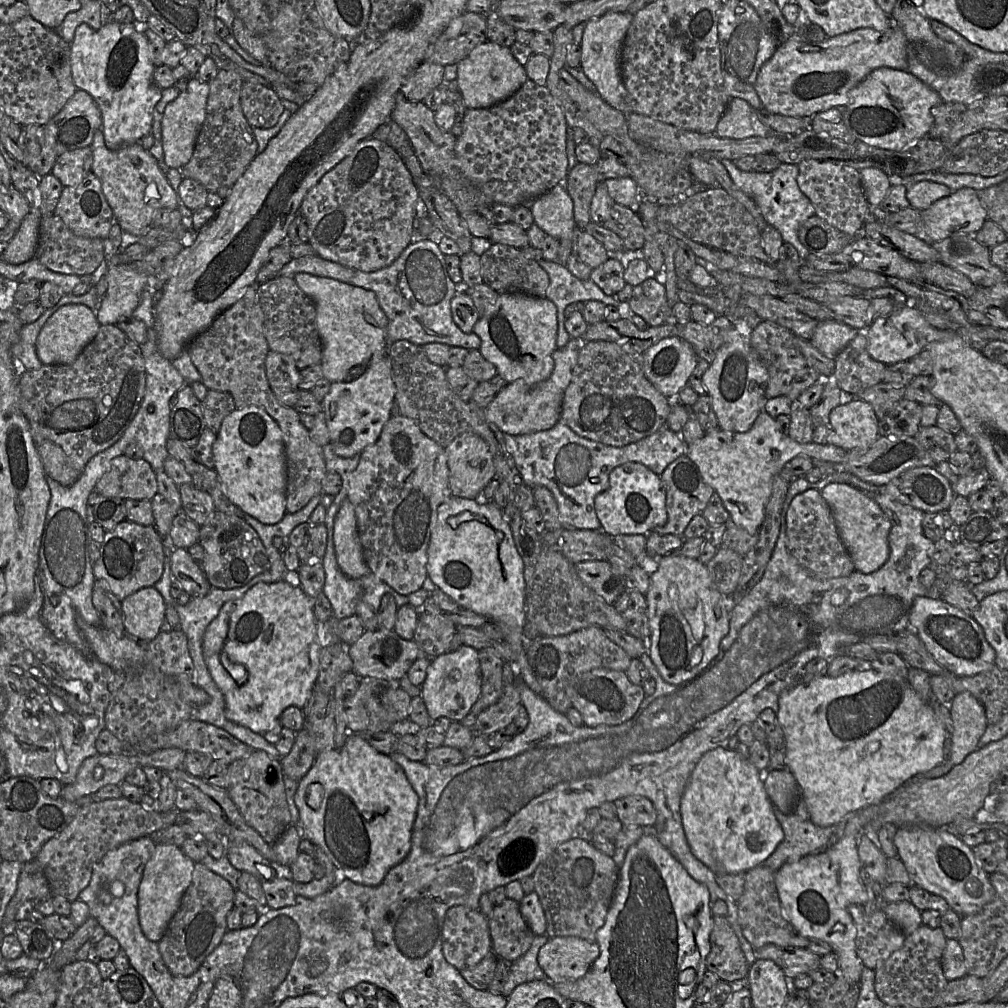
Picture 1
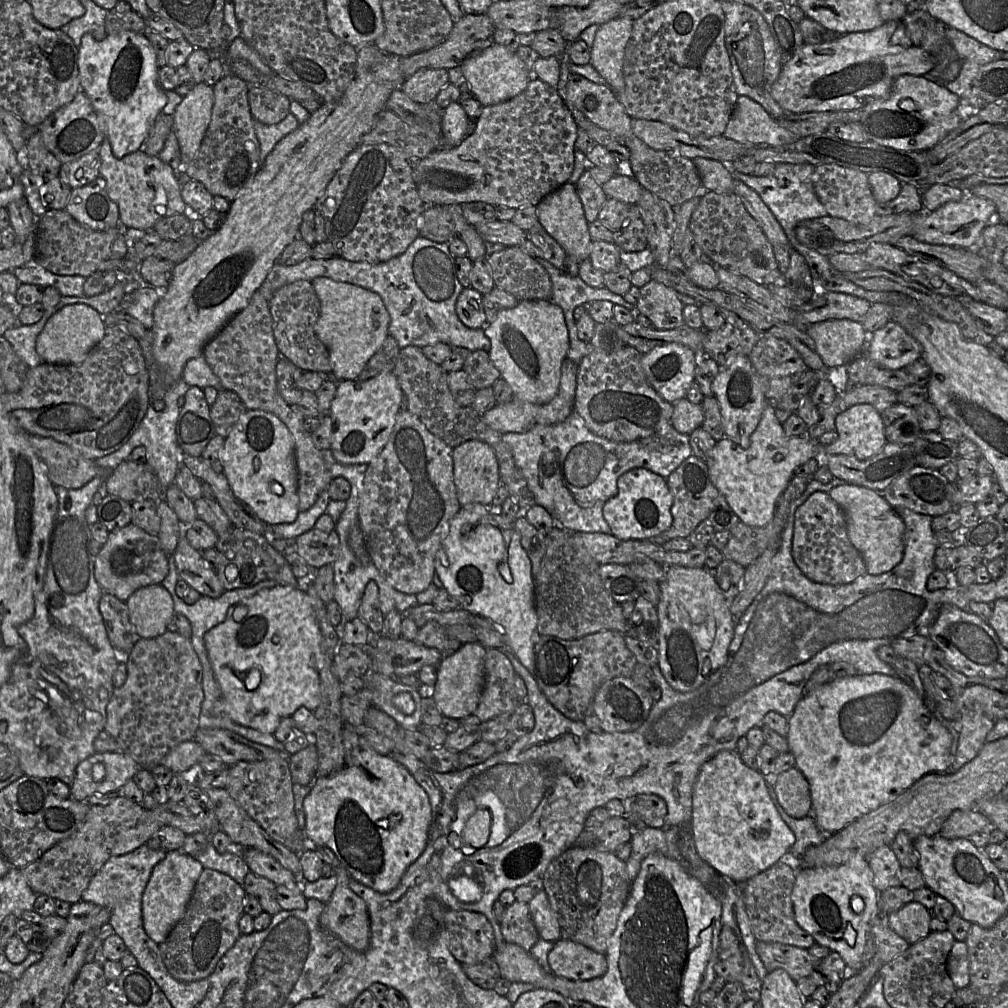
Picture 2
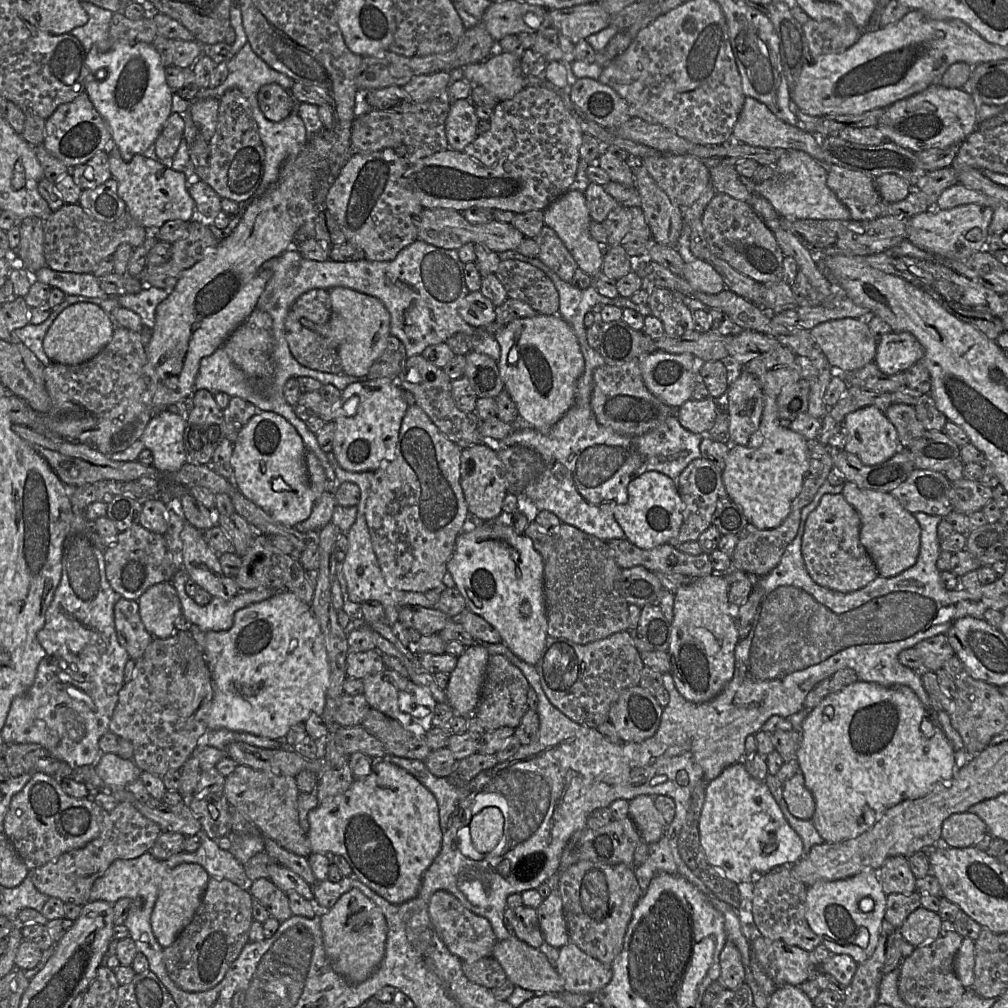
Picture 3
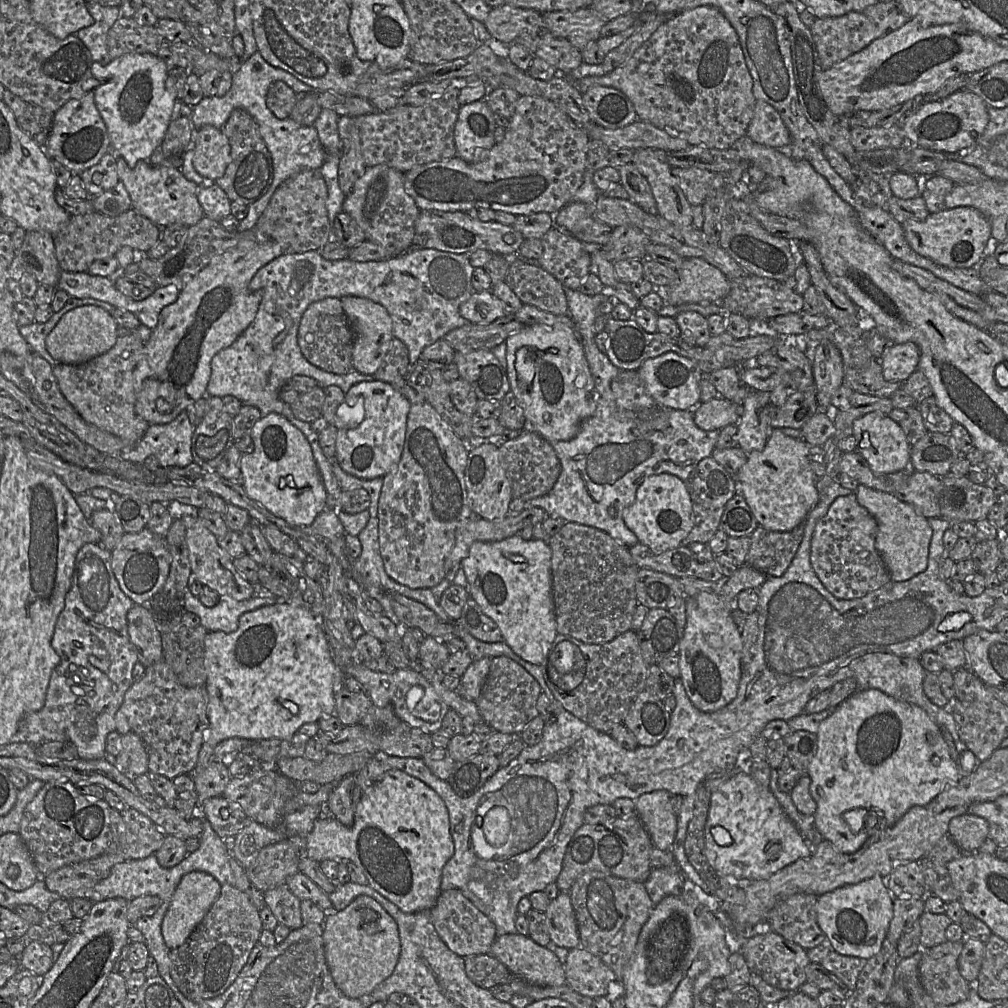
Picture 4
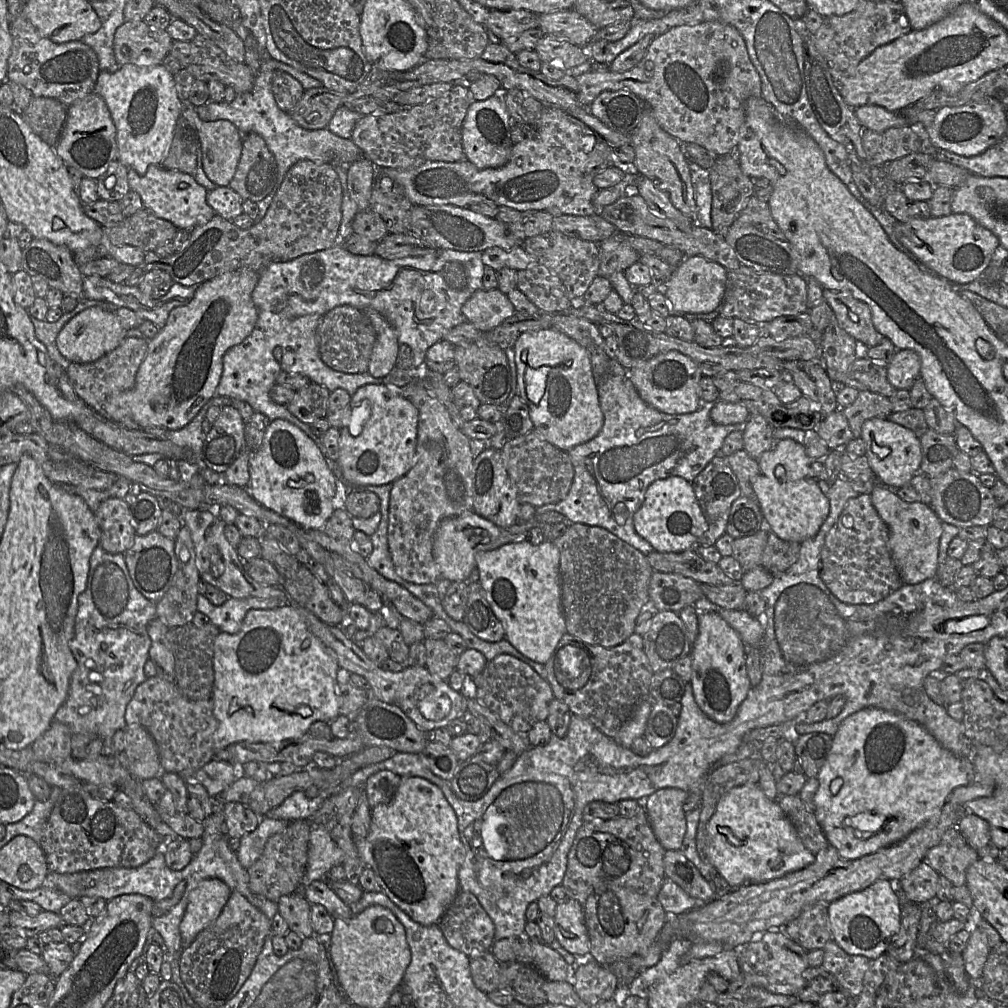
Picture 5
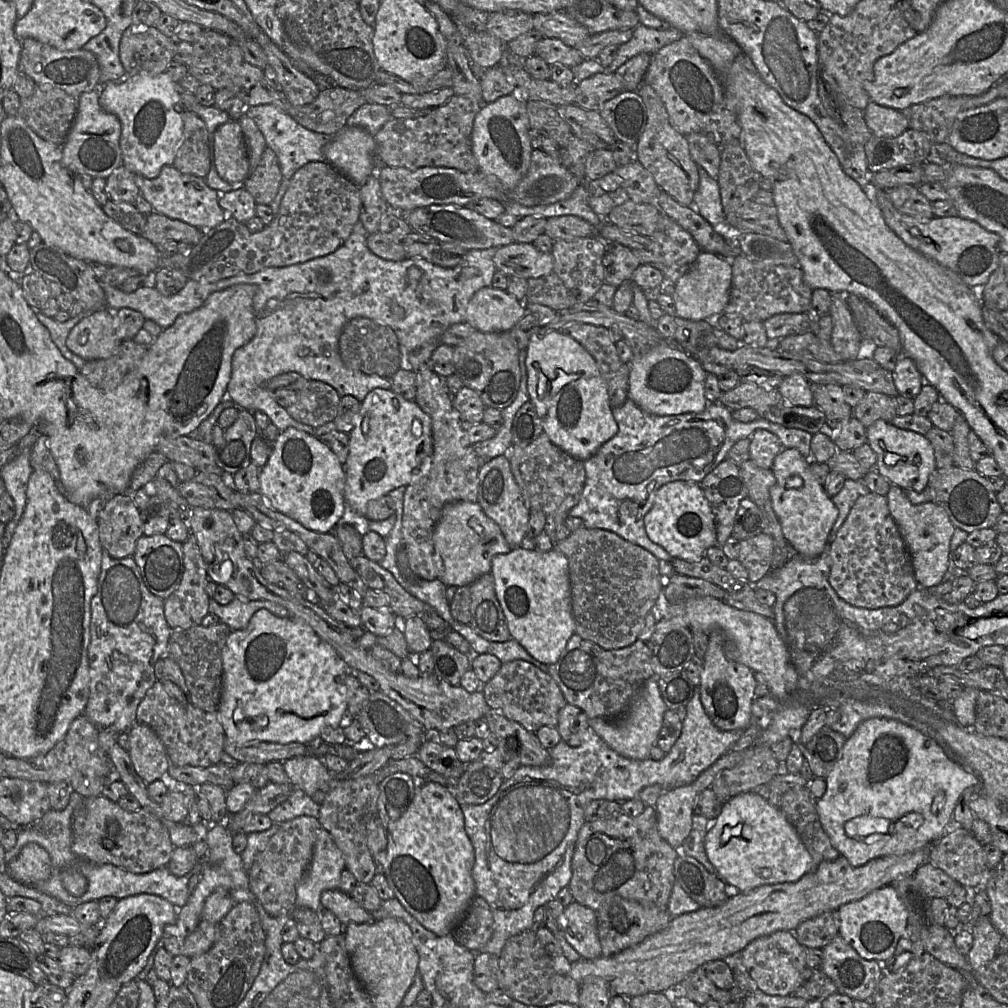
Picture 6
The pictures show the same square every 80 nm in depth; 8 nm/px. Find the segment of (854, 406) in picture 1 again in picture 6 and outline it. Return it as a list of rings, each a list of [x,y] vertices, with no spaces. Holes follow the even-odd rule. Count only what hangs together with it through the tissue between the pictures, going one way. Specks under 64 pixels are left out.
[[[883,419],[876,420],[866,427],[867,444],[877,455],[875,470],[885,477],[891,485],[903,489],[923,492],[936,470],[933,447],[925,435],[900,429]]]

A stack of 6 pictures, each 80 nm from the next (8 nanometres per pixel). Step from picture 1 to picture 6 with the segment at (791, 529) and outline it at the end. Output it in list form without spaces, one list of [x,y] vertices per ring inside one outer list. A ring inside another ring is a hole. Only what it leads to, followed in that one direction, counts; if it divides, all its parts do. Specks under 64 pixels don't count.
[[[869,493],[857,499],[833,540],[828,543],[828,554],[831,559],[829,583],[841,599],[853,606],[868,609],[898,606],[920,587],[915,579],[911,556],[884,495]]]

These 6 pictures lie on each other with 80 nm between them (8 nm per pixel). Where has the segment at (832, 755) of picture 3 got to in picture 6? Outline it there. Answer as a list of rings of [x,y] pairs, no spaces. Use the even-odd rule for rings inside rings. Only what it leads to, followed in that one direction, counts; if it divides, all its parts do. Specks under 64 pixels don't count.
[[[869,718],[861,722],[853,734],[847,738],[840,760],[825,777],[825,781],[826,791],[816,802],[821,825],[829,836],[833,847],[853,866],[857,867],[879,857],[910,853],[939,840],[945,833],[951,831],[949,823],[952,821],[957,802],[965,790],[978,783],[978,777],[974,773],[967,772],[956,759],[949,757],[933,739],[917,729],[895,719]]]

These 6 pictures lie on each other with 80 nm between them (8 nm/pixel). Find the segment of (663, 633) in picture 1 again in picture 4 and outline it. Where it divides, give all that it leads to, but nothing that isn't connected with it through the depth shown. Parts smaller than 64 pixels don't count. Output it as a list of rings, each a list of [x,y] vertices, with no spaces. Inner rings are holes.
[[[746,564],[724,578],[720,593],[703,592],[685,597],[686,624],[678,653],[679,679],[691,702],[703,712],[718,711],[737,696],[742,673],[743,641],[732,617],[733,602],[742,590],[759,589],[767,577]]]

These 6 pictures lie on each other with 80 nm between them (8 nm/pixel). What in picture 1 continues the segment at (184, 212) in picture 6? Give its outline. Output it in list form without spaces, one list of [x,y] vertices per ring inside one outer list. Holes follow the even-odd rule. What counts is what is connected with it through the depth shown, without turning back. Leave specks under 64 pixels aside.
[[[99,129],[94,134],[90,148],[93,153],[91,173],[101,180],[115,223],[121,227],[127,238],[137,238],[151,227],[152,218],[159,209],[178,208],[181,202],[177,192],[170,185],[157,160],[138,143],[111,150],[105,144],[103,132]]]

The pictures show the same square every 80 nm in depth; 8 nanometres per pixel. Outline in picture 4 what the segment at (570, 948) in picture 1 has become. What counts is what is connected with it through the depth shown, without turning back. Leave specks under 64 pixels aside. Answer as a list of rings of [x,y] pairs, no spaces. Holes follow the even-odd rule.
[[[581,946],[569,950],[563,966],[565,984],[592,999],[606,997],[609,984],[617,980],[615,973],[606,964]]]

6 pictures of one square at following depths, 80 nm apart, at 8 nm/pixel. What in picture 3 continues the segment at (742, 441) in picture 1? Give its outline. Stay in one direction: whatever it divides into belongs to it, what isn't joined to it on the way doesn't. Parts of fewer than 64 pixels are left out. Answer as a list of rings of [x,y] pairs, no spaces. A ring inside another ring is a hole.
[[[765,395],[759,427],[763,438],[761,446],[748,448],[731,444],[722,471],[727,495],[742,508],[749,523],[760,529],[776,528],[787,518],[810,465],[809,441],[780,425],[776,398]]]

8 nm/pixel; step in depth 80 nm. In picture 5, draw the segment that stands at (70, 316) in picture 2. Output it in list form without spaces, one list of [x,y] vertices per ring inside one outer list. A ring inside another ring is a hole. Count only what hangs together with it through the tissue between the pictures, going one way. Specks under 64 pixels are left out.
[[[90,307],[71,318],[59,332],[56,344],[60,353],[71,363],[92,363],[114,348],[124,339],[124,329],[118,318],[110,311]]]

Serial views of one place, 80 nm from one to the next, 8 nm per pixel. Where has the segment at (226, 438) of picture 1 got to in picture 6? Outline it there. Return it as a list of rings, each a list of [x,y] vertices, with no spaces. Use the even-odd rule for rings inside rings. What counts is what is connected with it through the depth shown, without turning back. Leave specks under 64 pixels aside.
[[[289,427],[279,432],[266,464],[260,468],[259,493],[278,512],[310,530],[327,533],[339,524],[347,506],[345,477],[344,465],[326,443]]]

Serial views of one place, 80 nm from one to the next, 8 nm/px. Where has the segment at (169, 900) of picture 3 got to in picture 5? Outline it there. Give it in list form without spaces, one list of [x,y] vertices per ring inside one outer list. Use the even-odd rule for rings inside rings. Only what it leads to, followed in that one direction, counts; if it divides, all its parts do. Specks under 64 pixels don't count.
[[[216,878],[200,880],[188,893],[186,910],[180,923],[183,948],[219,916],[230,893],[231,889]]]

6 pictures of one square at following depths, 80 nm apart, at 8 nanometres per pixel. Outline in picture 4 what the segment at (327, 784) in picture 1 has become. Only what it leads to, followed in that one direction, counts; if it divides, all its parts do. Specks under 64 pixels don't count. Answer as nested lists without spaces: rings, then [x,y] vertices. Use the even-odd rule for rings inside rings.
[[[391,769],[375,785],[363,791],[355,808],[352,826],[345,826],[330,814],[322,814],[305,837],[304,856],[320,863],[324,860],[348,859],[366,876],[368,886],[405,913],[429,911],[441,893],[445,864],[454,854],[449,813],[441,797],[427,784],[407,773]]]

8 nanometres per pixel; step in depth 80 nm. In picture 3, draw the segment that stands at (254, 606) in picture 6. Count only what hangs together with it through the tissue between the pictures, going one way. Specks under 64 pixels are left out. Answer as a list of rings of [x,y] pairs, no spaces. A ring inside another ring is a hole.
[[[181,569],[175,571],[170,582],[181,604],[181,616],[197,625],[202,632],[226,631],[233,626],[237,610],[272,597],[277,591],[269,588],[239,591],[230,599],[213,597],[206,605],[197,604],[185,591],[189,576]]]

